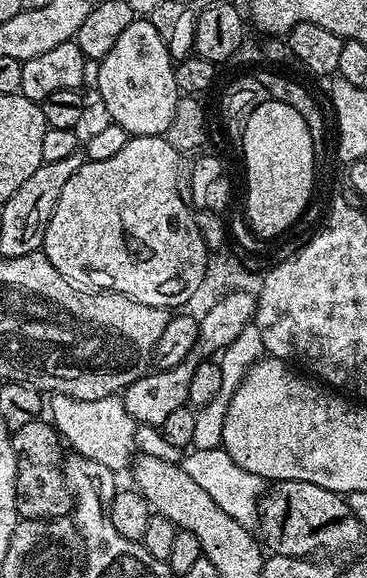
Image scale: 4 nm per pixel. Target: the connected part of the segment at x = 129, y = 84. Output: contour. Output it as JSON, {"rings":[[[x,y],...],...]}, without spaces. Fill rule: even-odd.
{"rings":[[[140,16],[132,21],[126,32],[122,32],[122,36],[118,36],[114,48],[99,59],[96,90],[112,117],[109,119],[129,136],[155,138],[167,135],[170,120],[174,120],[174,108],[182,97],[171,52],[169,43],[158,36],[152,21]]]}

